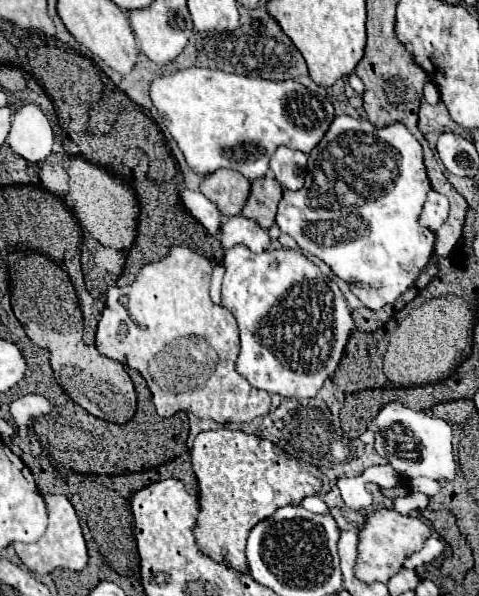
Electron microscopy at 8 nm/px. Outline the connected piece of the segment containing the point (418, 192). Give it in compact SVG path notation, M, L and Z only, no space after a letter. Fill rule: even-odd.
M340 115L340 117L336 117L332 121L332 125L330 125L328 133L324 135L324 139L312 149L312 153L308 157L308 175L310 175L312 183L306 185L304 189L300 189L300 191L286 191L280 205L278 205L276 223L282 229L282 233L294 237L304 253L322 259L334 271L334 275L340 277L342 281L350 281L350 279L364 281L370 287L370 297L366 297L366 307L382 309L386 303L394 303L418 279L420 271L428 265L428 261L432 257L432 251L434 251L434 243L436 243L436 235L432 231L420 227L420 223L418 223L420 211L424 207L424 199L426 199L428 191L432 189L430 181L426 177L426 167L424 167L424 159L422 159L422 145L416 141L416 137L402 123L394 123L394 125L376 129L366 119L354 119L350 115Z

